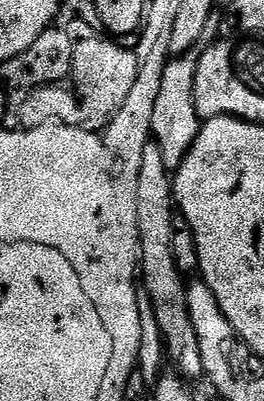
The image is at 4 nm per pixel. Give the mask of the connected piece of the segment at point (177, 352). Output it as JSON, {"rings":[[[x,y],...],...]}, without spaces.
{"rings":[[[156,143],[143,147],[143,163],[139,163],[139,187],[135,194],[135,211],[139,211],[139,277],[143,288],[150,296],[158,319],[159,331],[162,332],[168,360],[178,374],[186,382],[201,381],[205,376],[203,358],[199,356],[199,335],[195,335],[195,327],[191,323],[191,315],[187,311],[186,278],[180,267],[176,265],[173,242],[175,240],[175,198],[173,196],[173,177],[167,163],[163,163],[163,155],[159,155]]]}

